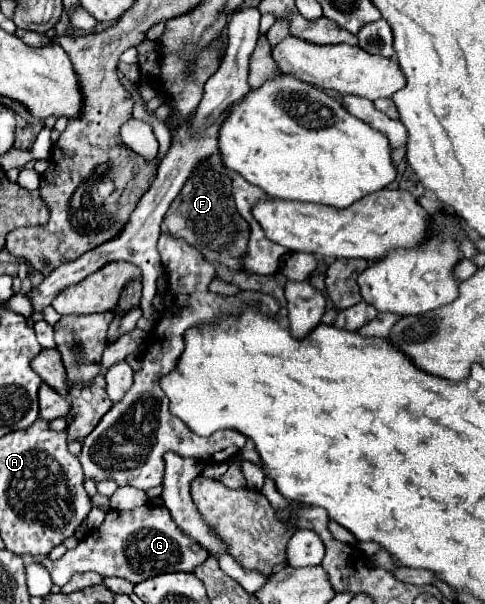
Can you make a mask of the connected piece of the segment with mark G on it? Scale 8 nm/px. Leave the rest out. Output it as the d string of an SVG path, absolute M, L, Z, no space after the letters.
M145 504L135 510L109 510L99 530L89 532L73 550L67 550L63 558L51 562L45 560L45 568L51 572L53 584L65 586L75 572L99 572L101 576L119 576L137 584L145 578L165 572L193 572L207 560L207 550L187 538L173 522L165 506Z

